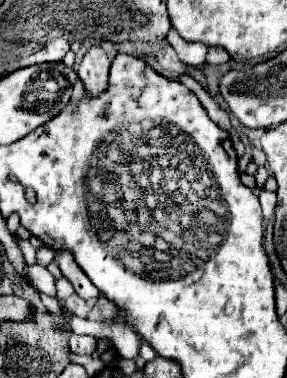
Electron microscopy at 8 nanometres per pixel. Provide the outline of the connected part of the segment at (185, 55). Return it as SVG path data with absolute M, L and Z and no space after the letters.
M173 26L169 28L169 34L167 34L167 42L175 48L177 56L181 62L189 64L189 66L201 66L205 62L205 54L207 54L207 48L203 44L189 44L189 42L183 42L181 36L173 30Z

